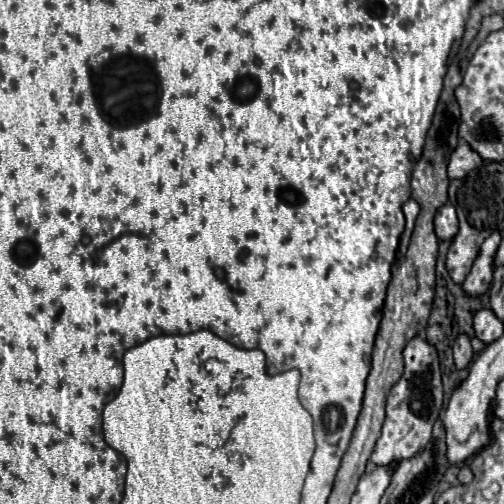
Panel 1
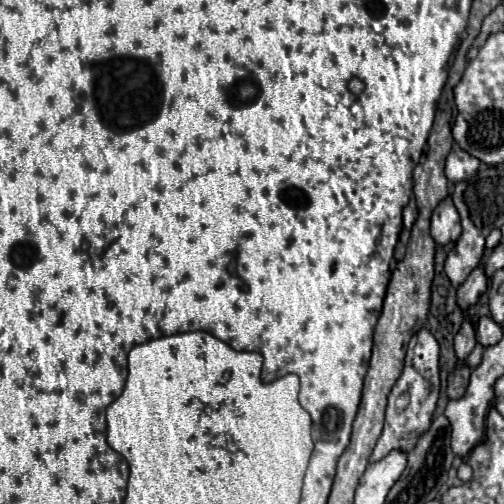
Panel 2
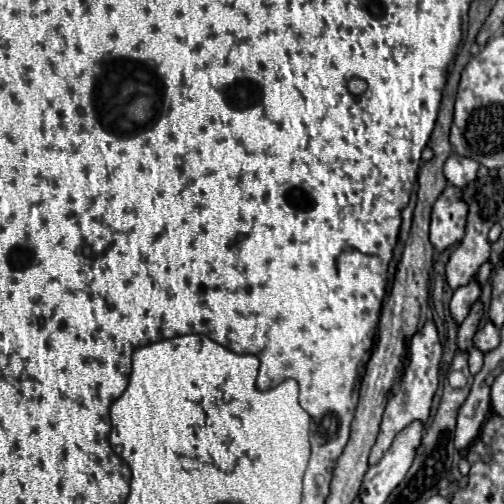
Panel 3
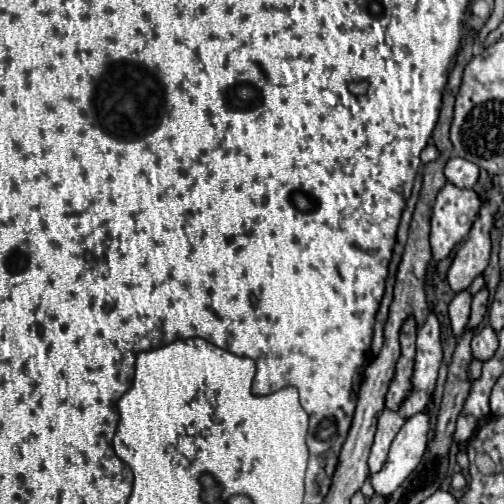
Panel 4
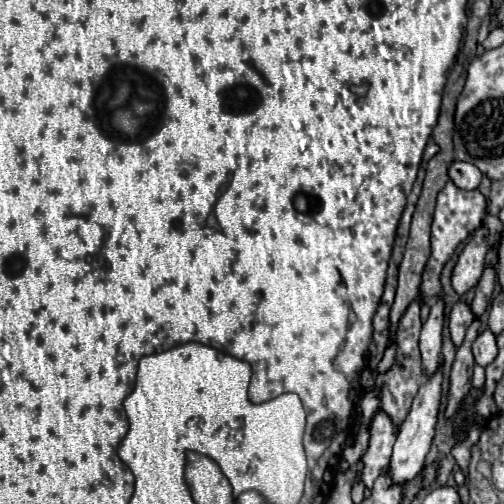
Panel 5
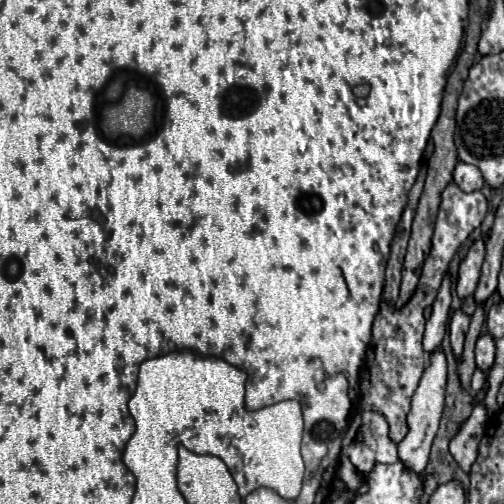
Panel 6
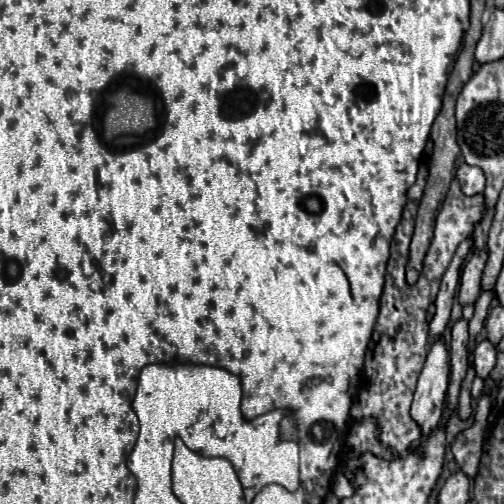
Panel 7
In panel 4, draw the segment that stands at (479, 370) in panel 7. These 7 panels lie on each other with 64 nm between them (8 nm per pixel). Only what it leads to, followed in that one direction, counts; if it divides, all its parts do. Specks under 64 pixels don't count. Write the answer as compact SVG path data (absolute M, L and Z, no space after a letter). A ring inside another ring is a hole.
M486 326L486 328L482 328L480 332L474 334L474 338L472 338L472 354L474 354L476 360L486 362L496 354L496 350L498 350L498 336L490 326Z

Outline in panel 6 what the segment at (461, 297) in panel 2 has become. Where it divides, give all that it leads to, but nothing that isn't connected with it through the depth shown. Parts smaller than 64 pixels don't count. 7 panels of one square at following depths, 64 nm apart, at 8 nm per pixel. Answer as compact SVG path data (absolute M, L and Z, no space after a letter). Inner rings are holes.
M456 310L452 320L450 320L450 344L452 344L452 352L454 352L458 362L462 358L464 336L468 332L468 324L470 324L470 316L466 316L462 310Z

